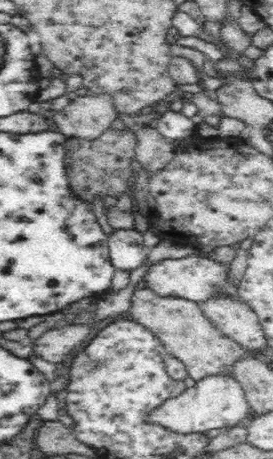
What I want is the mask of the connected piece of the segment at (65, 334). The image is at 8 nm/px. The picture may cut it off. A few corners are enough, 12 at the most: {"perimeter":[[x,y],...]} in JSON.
{"perimeter":[[89,323],[59,325],[41,335],[33,353],[61,363],[91,343]]}

